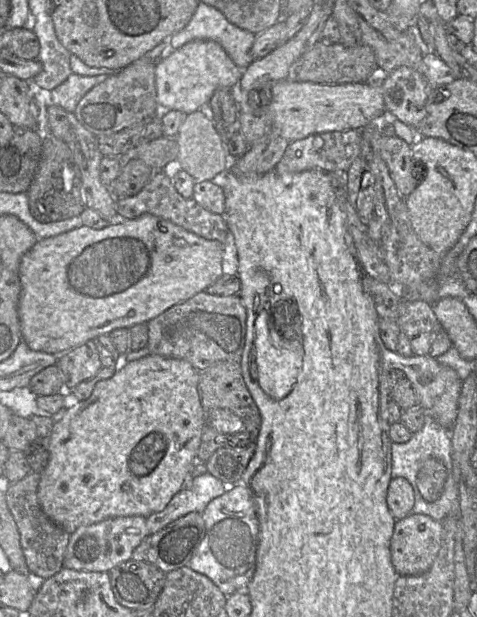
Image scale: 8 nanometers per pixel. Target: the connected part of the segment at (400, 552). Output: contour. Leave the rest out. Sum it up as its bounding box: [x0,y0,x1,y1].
[391,514,442,576]

